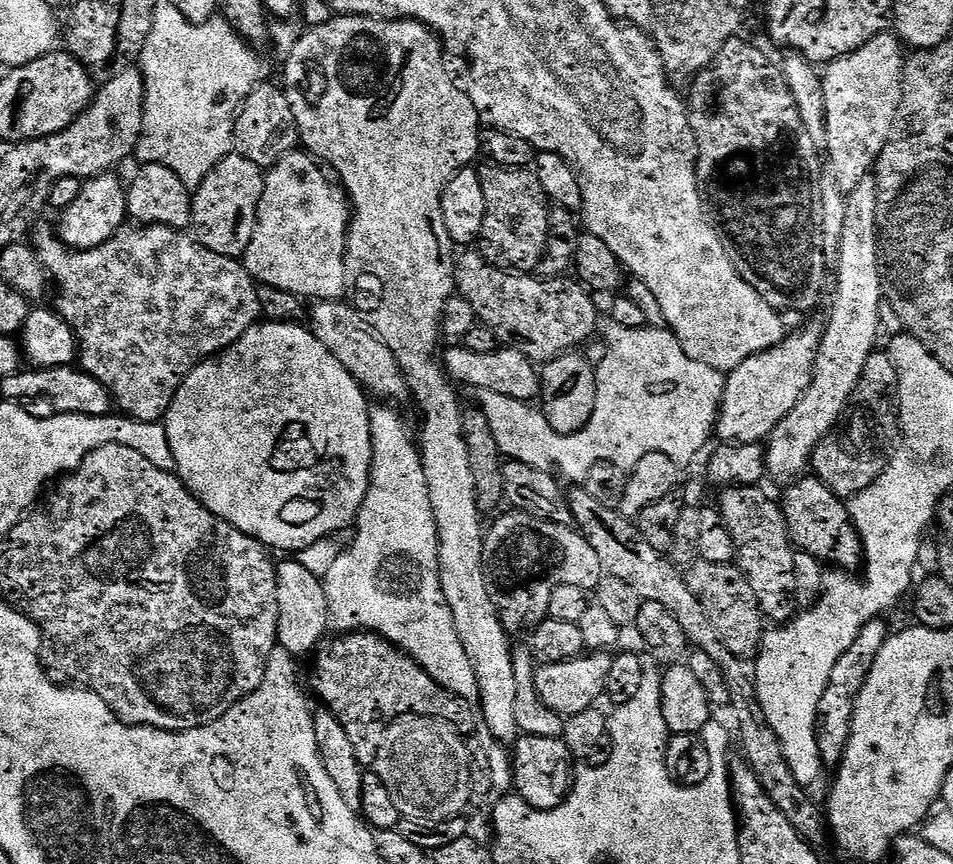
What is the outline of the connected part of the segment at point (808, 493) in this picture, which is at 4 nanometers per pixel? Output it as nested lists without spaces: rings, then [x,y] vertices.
[[[801,478],[783,489],[784,521],[788,524],[788,535],[791,536],[793,545],[797,549],[809,552],[816,556],[821,562],[832,563],[832,566],[841,566],[843,569],[855,569],[855,564],[862,560],[862,541],[860,533],[857,532],[852,516],[848,513],[848,504],[815,478]]]

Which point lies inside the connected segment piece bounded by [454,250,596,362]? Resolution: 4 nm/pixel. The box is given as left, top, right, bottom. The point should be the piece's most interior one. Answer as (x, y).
(544, 318)

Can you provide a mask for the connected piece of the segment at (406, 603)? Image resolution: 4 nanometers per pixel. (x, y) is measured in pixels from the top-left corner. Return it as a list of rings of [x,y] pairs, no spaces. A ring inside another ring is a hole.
[[[380,406],[384,408],[373,407],[370,411],[370,434],[372,435],[372,480],[368,483],[368,493],[364,499],[364,504],[360,507],[360,512],[356,515],[354,521],[354,529],[356,528],[356,537],[352,540],[352,545],[348,549],[344,548],[339,556],[334,560],[333,565],[328,569],[327,575],[323,577],[323,584],[328,595],[328,611],[330,620],[333,625],[340,627],[341,633],[354,633],[357,630],[371,630],[373,633],[383,634],[388,638],[400,636],[399,643],[406,646],[407,651],[412,654],[418,654],[418,660],[424,668],[434,670],[434,676],[437,681],[443,683],[449,692],[453,692],[456,696],[461,696],[473,702],[480,699],[480,687],[478,686],[478,678],[474,674],[474,666],[470,662],[470,658],[466,654],[466,650],[460,641],[460,635],[456,629],[454,622],[454,614],[450,610],[450,606],[444,597],[442,590],[442,578],[440,577],[440,539],[438,538],[438,526],[434,522],[434,510],[430,502],[430,486],[426,486],[426,474],[424,473],[424,462],[419,450],[417,441],[412,441],[412,436],[408,433],[408,428],[404,425],[404,420],[395,412],[395,407]]]

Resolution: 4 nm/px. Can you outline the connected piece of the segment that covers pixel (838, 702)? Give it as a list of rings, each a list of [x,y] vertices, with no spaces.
[[[883,619],[869,620],[864,628],[854,638],[850,650],[838,658],[833,673],[830,674],[830,682],[822,694],[819,723],[818,742],[820,746],[820,759],[825,764],[839,765],[844,759],[844,752],[848,749],[848,739],[852,736],[852,722],[856,719],[856,699],[860,697],[860,691],[864,688],[866,678],[882,650],[884,641],[890,635],[890,629],[883,624]]]

